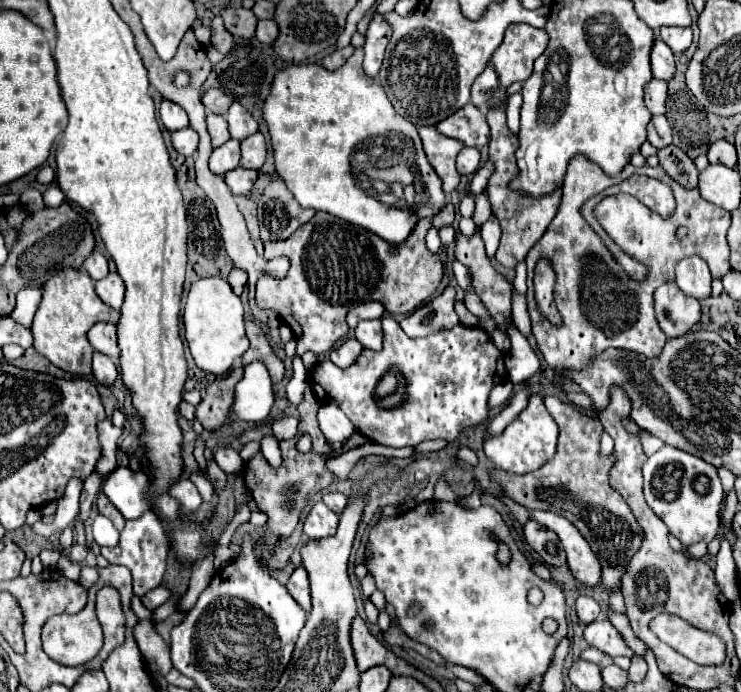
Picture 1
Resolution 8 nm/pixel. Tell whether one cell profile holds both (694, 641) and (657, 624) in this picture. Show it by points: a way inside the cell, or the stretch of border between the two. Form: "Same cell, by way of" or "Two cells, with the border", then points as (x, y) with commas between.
Same cell, by way of (675, 637)

